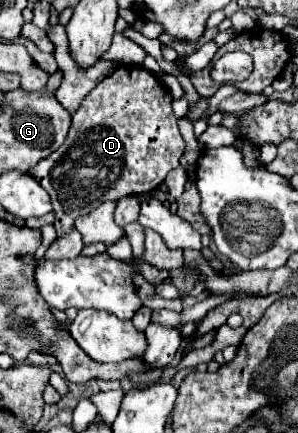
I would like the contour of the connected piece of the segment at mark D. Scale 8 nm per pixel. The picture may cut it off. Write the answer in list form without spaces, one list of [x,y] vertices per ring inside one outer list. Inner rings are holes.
[[[117,65],[107,79],[87,93],[81,107],[73,113],[73,123],[63,145],[47,159],[41,159],[31,169],[31,175],[35,175],[39,185],[51,195],[57,237],[63,237],[75,229],[77,217],[91,213],[101,203],[157,189],[165,181],[167,173],[179,165],[183,151],[185,141],[179,133],[177,117],[171,111],[171,93],[161,79],[141,65]]]

